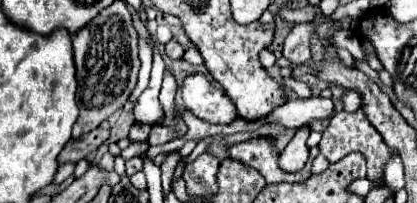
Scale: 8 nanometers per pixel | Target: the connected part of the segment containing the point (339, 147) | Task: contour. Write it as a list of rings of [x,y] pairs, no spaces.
[[[356,110],[356,112],[336,112],[328,124],[328,128],[322,132],[322,140],[318,144],[320,154],[324,154],[328,158],[328,162],[336,162],[340,158],[344,158],[350,152],[360,152],[366,156],[368,160],[368,178],[378,178],[384,172],[384,162],[388,160],[390,154],[394,154],[392,148],[388,148],[380,136],[380,132],[368,122],[364,110]]]

